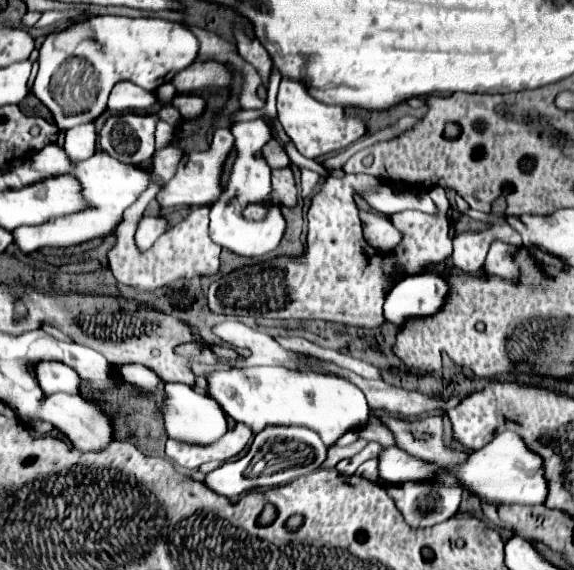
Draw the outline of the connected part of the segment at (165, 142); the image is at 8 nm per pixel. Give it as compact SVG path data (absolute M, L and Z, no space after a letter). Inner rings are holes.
M158 121L158 125L156 125L156 149L168 147L172 137L174 137L174 127L164 123L164 121Z

